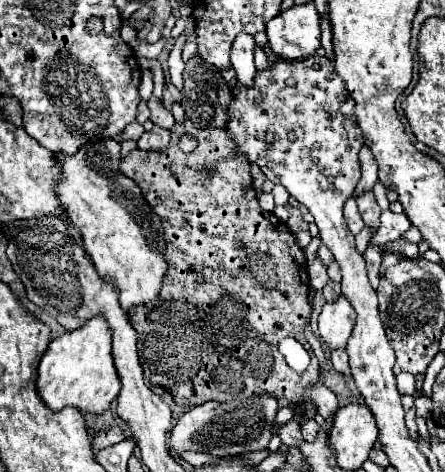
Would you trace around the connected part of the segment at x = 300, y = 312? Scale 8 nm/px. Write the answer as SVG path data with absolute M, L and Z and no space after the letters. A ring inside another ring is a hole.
M185 118L183 124L175 122L169 132L171 142L163 150L143 152L135 148L119 166L121 174L141 186L145 200L161 218L165 230L165 260L169 262L169 272L165 272L157 300L137 306L137 310L129 310L127 314L137 332L137 352L145 380L151 386L167 390L175 404L189 408L209 400L229 402L237 394L257 396L261 392L275 394L279 406L297 406L301 394L319 378L319 360L303 336L305 320L311 314L307 304L309 276L305 254L287 224L259 206L251 166L245 156L233 152L233 142L225 130L197 130ZM185 132L199 140L197 148L189 154L183 154L177 146L179 136ZM203 164L215 164L217 174L205 176ZM287 336L299 340L311 354L311 364L303 374L293 372L277 348L279 340Z

